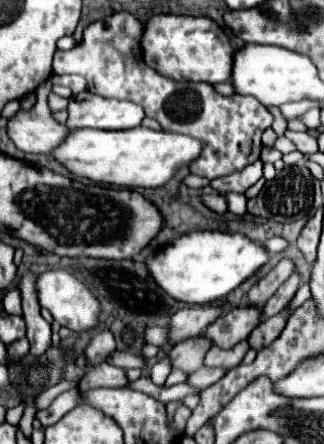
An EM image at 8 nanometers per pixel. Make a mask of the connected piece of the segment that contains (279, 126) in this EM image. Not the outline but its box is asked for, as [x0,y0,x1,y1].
[268,106,287,137]

